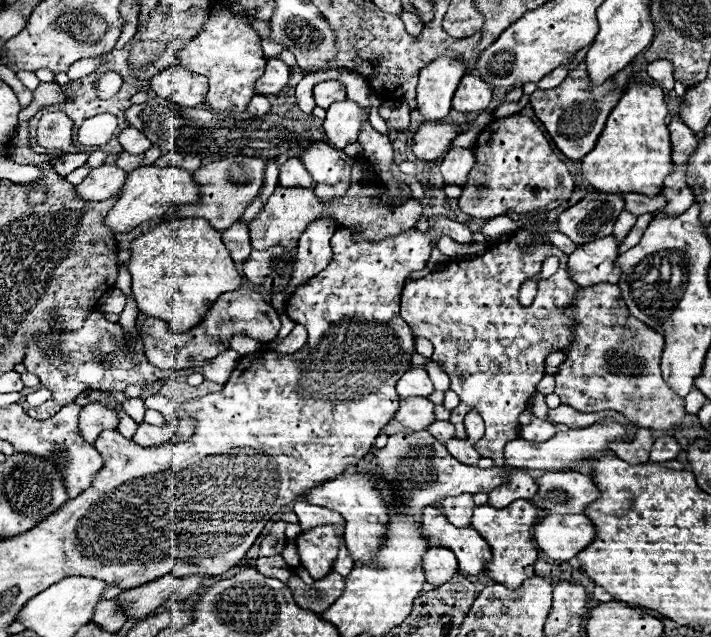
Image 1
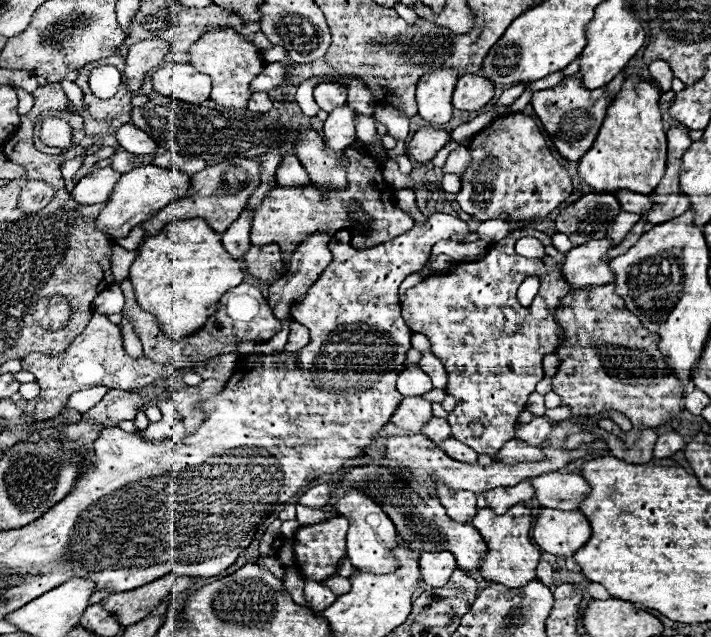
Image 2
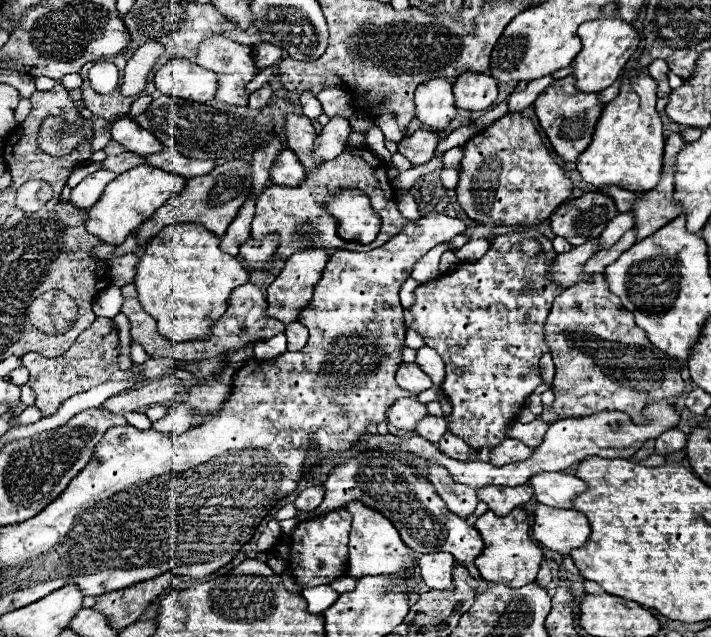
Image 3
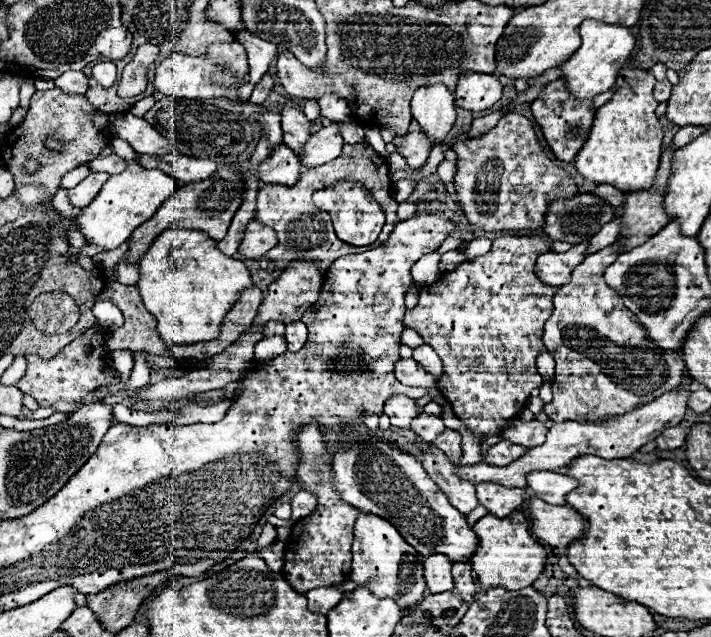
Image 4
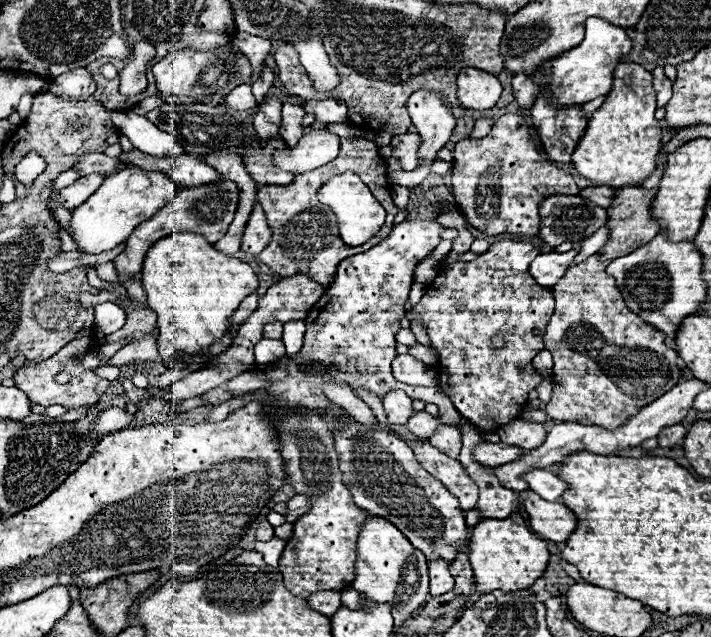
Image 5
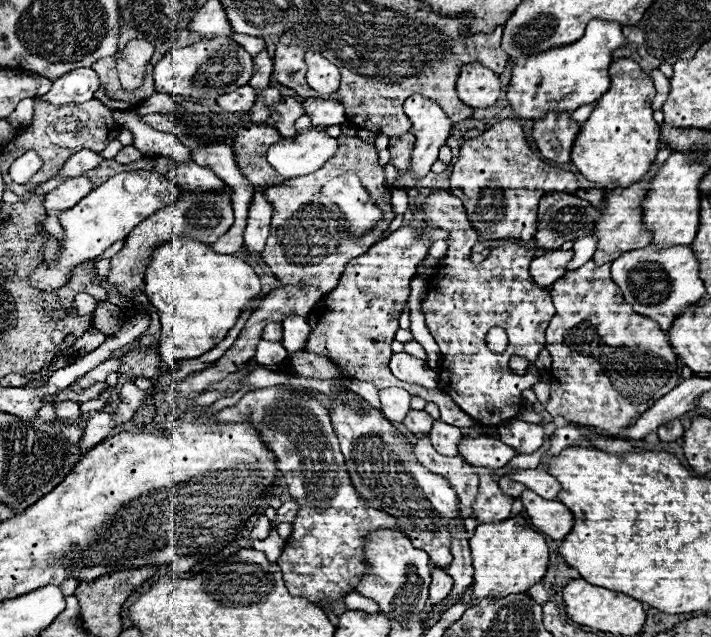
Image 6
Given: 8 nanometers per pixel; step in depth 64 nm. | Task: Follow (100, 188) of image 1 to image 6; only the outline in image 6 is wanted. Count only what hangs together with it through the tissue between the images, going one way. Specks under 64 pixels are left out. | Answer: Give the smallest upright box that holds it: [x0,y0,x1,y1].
[44,176,94,212]

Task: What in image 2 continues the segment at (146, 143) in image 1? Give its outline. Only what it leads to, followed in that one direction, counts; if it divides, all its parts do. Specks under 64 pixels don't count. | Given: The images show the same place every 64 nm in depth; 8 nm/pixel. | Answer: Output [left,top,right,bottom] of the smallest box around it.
[116,124,158,154]

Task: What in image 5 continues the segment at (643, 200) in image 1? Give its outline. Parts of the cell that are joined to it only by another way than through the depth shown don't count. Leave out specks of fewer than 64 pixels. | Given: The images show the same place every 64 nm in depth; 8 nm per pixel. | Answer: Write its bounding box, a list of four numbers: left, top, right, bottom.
[580,186,616,208]

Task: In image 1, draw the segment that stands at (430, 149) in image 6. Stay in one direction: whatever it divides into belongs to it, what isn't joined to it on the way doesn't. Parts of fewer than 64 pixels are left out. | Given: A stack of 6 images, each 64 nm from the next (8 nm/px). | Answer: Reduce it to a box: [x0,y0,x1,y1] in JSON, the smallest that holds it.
[418,56,466,120]

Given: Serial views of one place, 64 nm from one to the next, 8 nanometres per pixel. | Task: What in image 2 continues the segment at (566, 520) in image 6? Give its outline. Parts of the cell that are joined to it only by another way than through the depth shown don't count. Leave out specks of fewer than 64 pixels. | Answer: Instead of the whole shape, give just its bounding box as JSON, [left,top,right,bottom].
[532,508,592,558]

